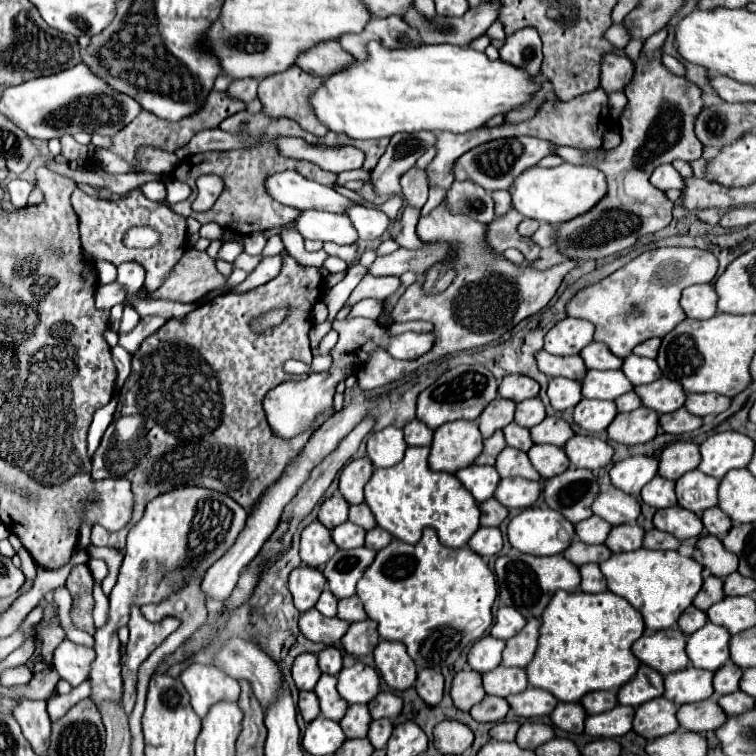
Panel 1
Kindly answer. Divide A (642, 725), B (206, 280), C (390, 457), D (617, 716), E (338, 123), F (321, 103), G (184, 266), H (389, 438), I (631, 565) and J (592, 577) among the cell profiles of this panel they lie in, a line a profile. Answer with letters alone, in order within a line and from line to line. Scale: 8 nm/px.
A
B G
C H
D
E F
I
J

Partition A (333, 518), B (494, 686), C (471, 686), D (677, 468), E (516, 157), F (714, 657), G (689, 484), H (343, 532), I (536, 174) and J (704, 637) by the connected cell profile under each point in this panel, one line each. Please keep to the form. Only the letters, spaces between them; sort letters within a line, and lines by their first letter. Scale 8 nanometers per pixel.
A
B
C
D
E
F J
G
H
I

